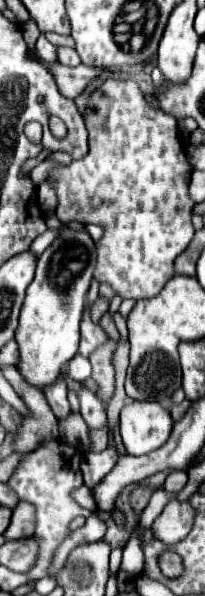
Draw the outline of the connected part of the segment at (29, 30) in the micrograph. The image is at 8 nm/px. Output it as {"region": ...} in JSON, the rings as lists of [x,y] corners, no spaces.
{"region":[[[28,20],[28,22],[22,26],[22,32],[24,32],[24,40],[26,40],[28,48],[30,48],[30,56],[32,56],[34,60],[38,60],[44,68],[48,68],[48,64],[46,64],[46,62],[42,62],[42,60],[36,56],[36,52],[34,52],[34,44],[36,44],[36,40],[38,40],[38,36],[40,36],[40,30],[38,30],[36,22]]]}

